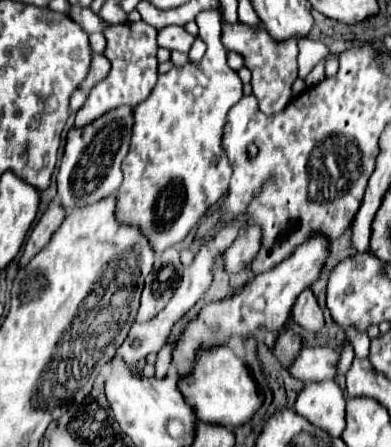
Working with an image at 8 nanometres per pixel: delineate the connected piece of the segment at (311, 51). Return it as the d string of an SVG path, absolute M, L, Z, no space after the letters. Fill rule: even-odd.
M309 37L298 41L298 75L308 75L317 63L328 57L330 49L321 42L316 42Z

